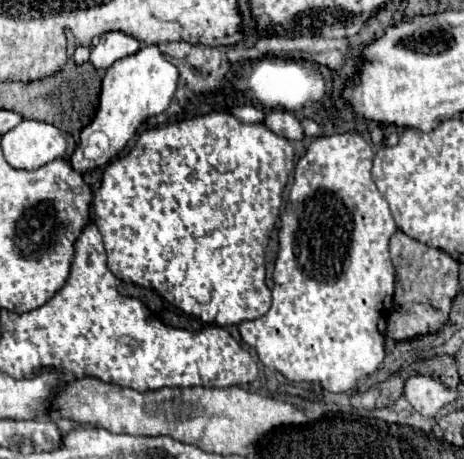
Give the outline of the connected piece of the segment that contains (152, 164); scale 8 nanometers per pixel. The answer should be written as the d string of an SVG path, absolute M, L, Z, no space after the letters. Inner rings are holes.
M210 112L204 116L168 124L164 128L152 128L152 130L142 132L136 146L124 158L116 158L112 160L112 164L106 166L102 186L94 194L94 220L102 232L102 240L104 240L104 248L108 256L108 268L112 270L116 278L144 286L144 288L152 288L160 296L164 296L172 306L184 310L186 314L194 314L196 318L208 324L232 326L244 320L256 320L264 316L272 302L270 290L264 282L264 272L266 272L264 256L266 256L270 234L276 228L276 220L280 216L282 192L284 192L284 186L288 182L288 174L292 172L292 168L294 168L294 150L286 138L276 136L264 124L242 124L228 112Z

